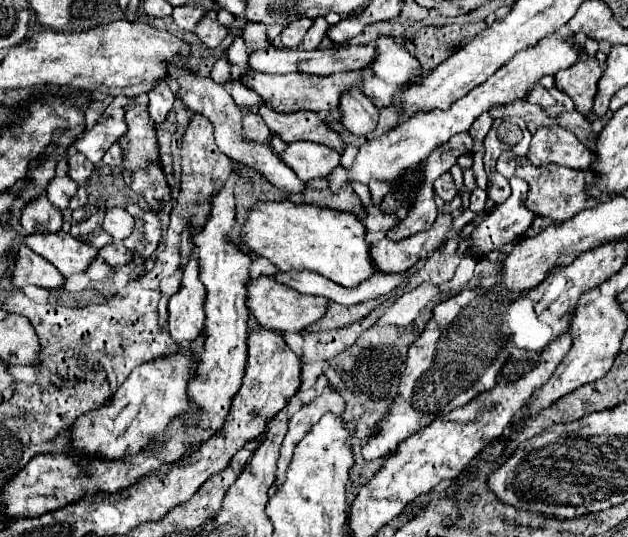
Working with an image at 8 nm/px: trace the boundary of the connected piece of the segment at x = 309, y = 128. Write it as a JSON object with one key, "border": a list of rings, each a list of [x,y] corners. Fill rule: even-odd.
{"border":[[[254,105],[248,109],[250,113],[258,113],[272,135],[278,135],[286,143],[294,141],[312,141],[322,143],[332,149],[342,151],[342,139],[338,133],[330,131],[322,119],[318,119],[312,111],[294,111],[294,113],[278,113],[264,105]]]}

